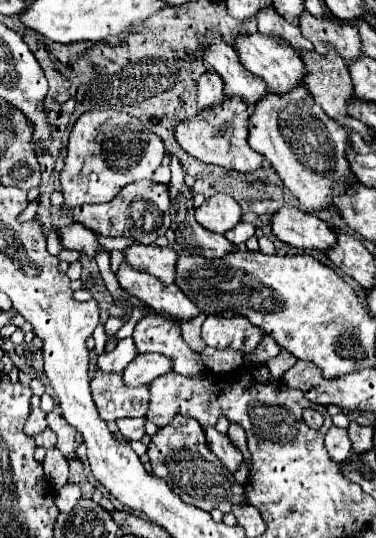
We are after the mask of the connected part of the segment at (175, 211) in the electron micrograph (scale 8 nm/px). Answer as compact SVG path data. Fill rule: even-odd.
M172 157L172 163L170 163L170 169L172 169L172 179L168 183L170 187L170 215L172 215L172 229L176 231L176 243L182 247L184 253L188 255L202 255L202 257L224 257L226 253L234 251L236 247L224 237L224 235L216 235L216 233L210 233L208 229L202 229L202 225L198 225L198 221L194 219L194 201L192 201L192 191L190 187L186 185L184 181L184 169L178 161L178 157Z

